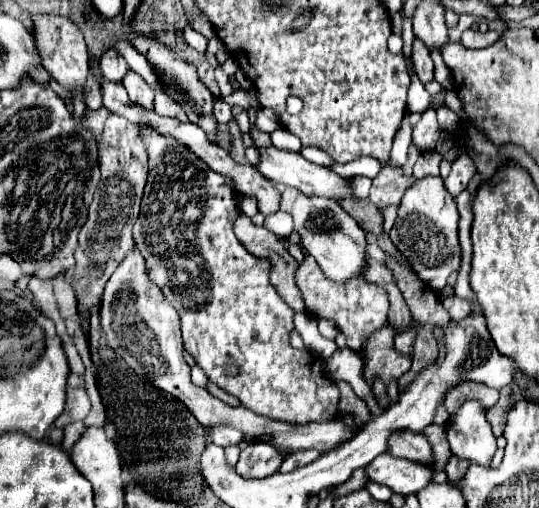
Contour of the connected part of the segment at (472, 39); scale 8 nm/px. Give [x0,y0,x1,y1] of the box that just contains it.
[462,30,500,49]

